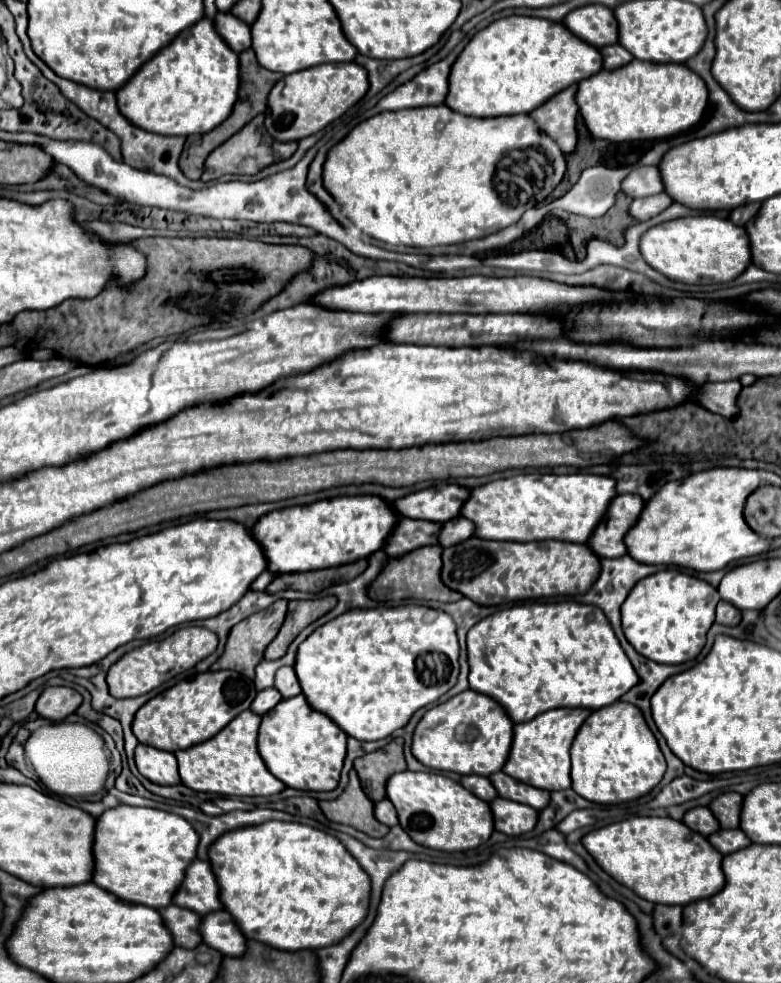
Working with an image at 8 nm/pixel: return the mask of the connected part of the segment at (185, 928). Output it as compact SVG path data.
M169 905L165 909L159 909L159 915L165 927L169 929L169 933L173 935L175 945L193 949L197 947L197 943L201 943L201 935L199 935L201 915L197 915L195 911L189 911L177 905Z

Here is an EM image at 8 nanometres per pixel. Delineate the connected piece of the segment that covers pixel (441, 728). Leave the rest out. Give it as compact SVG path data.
M467 689L449 701L435 705L421 717L413 733L411 751L415 759L429 769L453 771L459 775L477 773L489 777L503 767L509 755L511 739L513 723L505 709L501 709L501 705L491 697Z

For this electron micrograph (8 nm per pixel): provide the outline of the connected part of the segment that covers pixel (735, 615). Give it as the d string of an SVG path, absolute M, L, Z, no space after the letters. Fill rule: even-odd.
M719 601L717 605L717 623L721 625L739 625L741 621L741 611L737 607L733 607L731 603L727 601Z

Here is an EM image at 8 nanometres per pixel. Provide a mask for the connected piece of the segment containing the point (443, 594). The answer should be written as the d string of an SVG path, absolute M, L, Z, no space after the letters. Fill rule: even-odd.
M433 545L433 547L419 547L399 559L391 559L383 573L373 581L369 587L369 597L379 601L379 599L427 599L427 601L459 601L463 599L461 593L445 587L441 581L441 553L443 549Z

